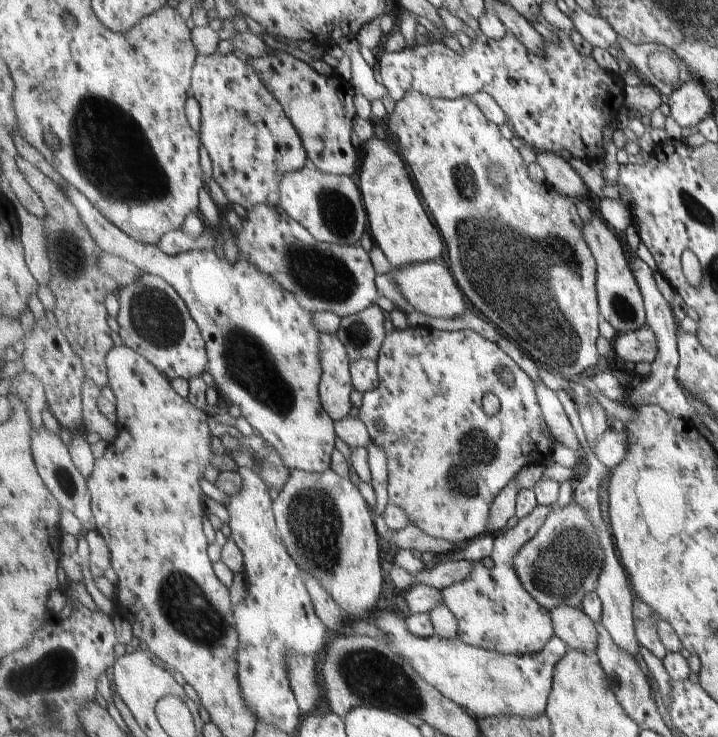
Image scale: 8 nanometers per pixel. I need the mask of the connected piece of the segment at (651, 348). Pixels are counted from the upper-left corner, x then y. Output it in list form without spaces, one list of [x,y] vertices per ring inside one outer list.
[[[648,325],[617,337],[613,349],[618,357],[633,364],[641,362],[651,364],[656,361],[659,354],[657,336]]]

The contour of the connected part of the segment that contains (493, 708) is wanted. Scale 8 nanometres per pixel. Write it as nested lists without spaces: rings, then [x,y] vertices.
[[[376,609],[376,612],[367,618],[367,621],[374,624],[387,636],[385,643],[399,656],[403,656],[403,660],[409,660],[409,664],[413,664],[413,668],[429,684],[435,686],[441,693],[444,693],[445,696],[462,708],[467,709],[475,718],[495,718],[495,716],[535,718],[546,713],[549,698],[552,695],[557,664],[565,657],[569,648],[559,636],[555,635],[552,640],[549,640],[545,649],[539,653],[525,655],[502,654],[491,651],[489,648],[475,647],[470,642],[458,638],[447,639],[437,635],[431,638],[419,638],[407,628],[405,619],[403,620],[397,612],[391,610],[378,611]]]

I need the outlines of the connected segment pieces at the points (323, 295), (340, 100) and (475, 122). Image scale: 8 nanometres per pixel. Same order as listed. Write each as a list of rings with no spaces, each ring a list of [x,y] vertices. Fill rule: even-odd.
[[[261,204],[246,210],[242,225],[233,233],[238,251],[249,256],[261,272],[273,276],[293,292],[309,312],[332,312],[341,318],[359,314],[380,297],[371,256],[361,245],[341,246],[317,241],[316,237],[279,206]]]
[[[274,52],[271,56],[263,56],[263,58],[250,57],[251,66],[261,76],[261,80],[267,84],[269,90],[275,94],[280,104],[284,106],[289,120],[300,133],[304,148],[308,152],[309,163],[325,173],[353,176],[357,172],[359,156],[355,152],[357,147],[352,142],[357,110],[355,110],[355,100],[353,100],[356,93],[350,82],[335,73],[330,77],[323,76],[311,64],[307,64],[307,62],[295,58],[293,54],[287,54],[287,52]]]
[[[409,90],[403,100],[396,102],[395,111],[388,116],[389,134],[397,139],[401,148],[401,156],[405,158],[405,164],[409,166],[410,172],[413,172],[413,178],[417,182],[417,187],[421,190],[422,199],[425,200],[426,207],[429,208],[430,215],[437,222],[437,227],[444,237],[449,253],[450,268],[453,275],[457,278],[457,283],[461,284],[461,289],[465,292],[470,303],[487,320],[490,320],[499,331],[512,339],[518,346],[528,353],[537,363],[544,364],[547,370],[563,376],[568,380],[575,380],[581,372],[593,368],[594,370],[602,365],[604,359],[599,356],[597,350],[597,338],[599,334],[599,322],[603,319],[600,314],[600,301],[598,300],[598,268],[595,256],[591,251],[590,245],[585,241],[584,221],[581,219],[577,200],[569,196],[564,196],[555,188],[552,188],[547,182],[537,184],[531,180],[527,174],[527,162],[523,160],[521,152],[511,144],[510,140],[503,138],[499,132],[499,126],[489,121],[483,110],[474,104],[468,96],[459,99],[445,99],[444,97],[431,97],[418,91]],[[499,164],[507,170],[507,186],[495,186],[491,170],[493,166]],[[539,290],[545,290],[547,296],[541,298]]]

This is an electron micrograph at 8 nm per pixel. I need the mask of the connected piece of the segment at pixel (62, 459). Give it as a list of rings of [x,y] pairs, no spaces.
[[[46,429],[32,430],[32,448],[34,460],[45,486],[51,490],[51,494],[57,498],[63,509],[71,511],[74,516],[83,522],[86,532],[96,530],[95,516],[92,510],[91,492],[88,488],[88,480],[75,466],[69,447],[61,440],[60,434],[48,432]]]

